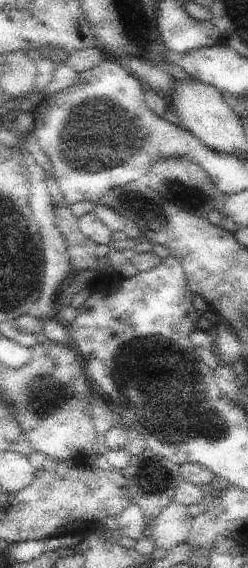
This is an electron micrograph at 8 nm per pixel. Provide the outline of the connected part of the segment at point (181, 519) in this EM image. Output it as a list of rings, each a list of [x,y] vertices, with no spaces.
[[[173,501],[154,523],[151,539],[156,546],[170,551],[185,543],[191,529],[194,510]]]

